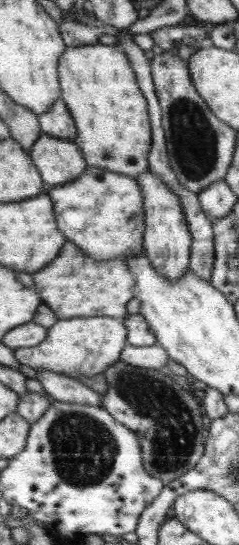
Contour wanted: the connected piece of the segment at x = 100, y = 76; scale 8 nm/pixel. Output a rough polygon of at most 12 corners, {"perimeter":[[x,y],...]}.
{"perimeter":[[68,46],[60,98],[88,166],[149,170],[153,126],[118,46]]}

